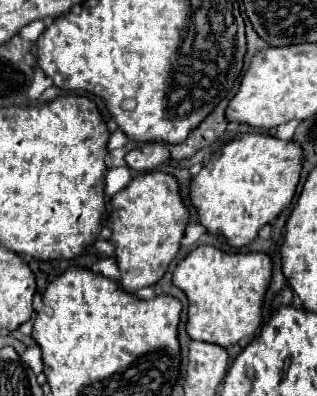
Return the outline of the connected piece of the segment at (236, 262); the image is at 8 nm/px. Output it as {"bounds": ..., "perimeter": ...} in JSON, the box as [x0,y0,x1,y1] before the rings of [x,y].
{"bounds":[172,246,272,348],"perimeter":[[[198,246],[178,262],[172,284],[188,298],[186,332],[192,340],[212,342],[222,348],[252,340],[260,328],[260,306],[270,282],[272,260],[262,252],[228,254],[214,246]]]}

